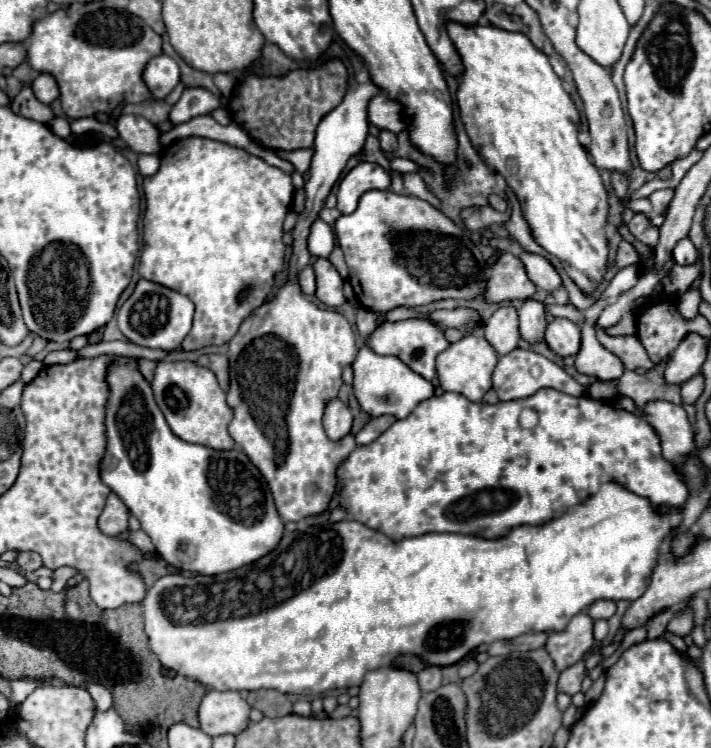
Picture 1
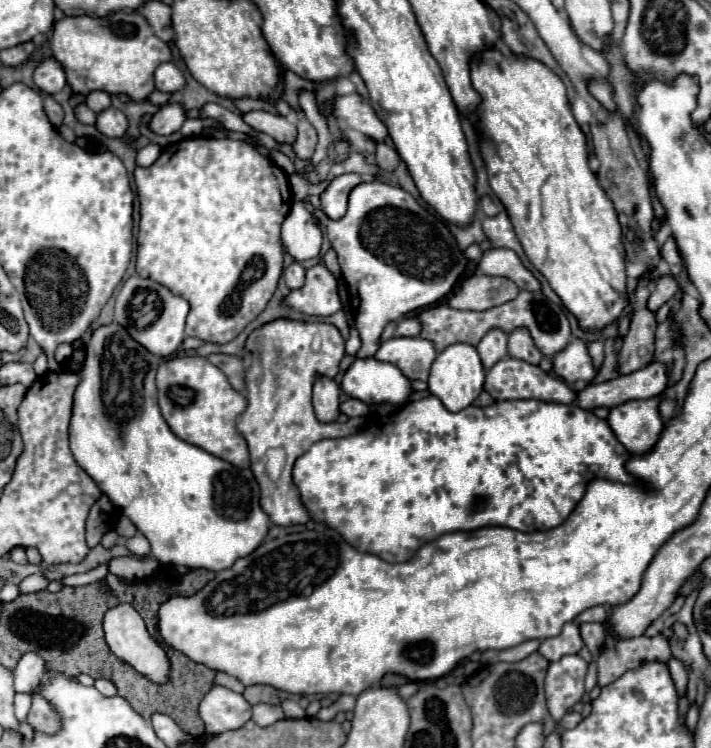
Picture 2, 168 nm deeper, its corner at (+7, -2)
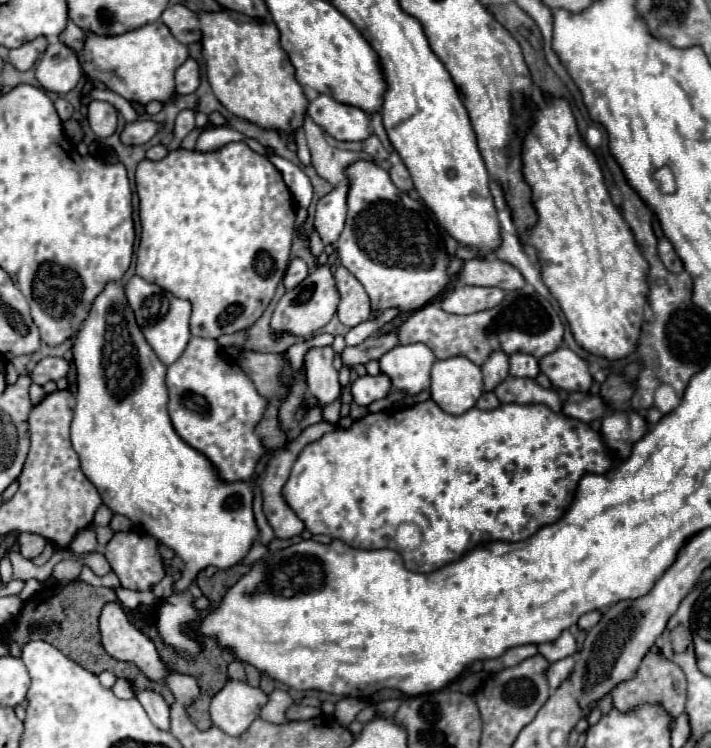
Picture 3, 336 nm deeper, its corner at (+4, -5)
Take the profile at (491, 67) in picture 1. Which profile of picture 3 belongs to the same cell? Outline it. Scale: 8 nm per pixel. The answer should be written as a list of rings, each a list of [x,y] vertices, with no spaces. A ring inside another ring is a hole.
[[[552,99],[550,103],[546,103],[546,107],[538,107],[536,105],[532,117],[534,117],[534,125],[528,131],[528,135],[524,139],[524,147],[522,147],[522,161],[524,161],[524,169],[522,171],[524,171],[526,183],[532,187],[532,203],[536,207],[536,211],[538,211],[538,223],[526,233],[524,239],[526,239],[528,245],[532,245],[538,251],[538,259],[540,259],[540,265],[542,265],[542,279],[544,279],[546,287],[550,289],[552,297],[558,301],[558,305],[560,305],[560,309],[562,309],[562,313],[564,313],[564,317],[566,317],[566,321],[570,325],[570,331],[572,331],[576,343],[584,351],[588,351],[592,355],[600,355],[600,357],[604,357],[608,361],[624,359],[624,357],[634,353],[634,349],[638,345],[640,331],[642,331],[642,323],[644,323],[644,305],[648,301],[648,261],[640,253],[640,249],[638,249],[638,245],[634,241],[634,235],[632,235],[628,223],[624,221],[622,213],[618,211],[618,207],[610,199],[610,193],[608,193],[608,189],[604,185],[604,177],[602,177],[602,171],[600,171],[600,165],[598,165],[598,159],[590,151],[590,147],[582,141],[568,101]]]

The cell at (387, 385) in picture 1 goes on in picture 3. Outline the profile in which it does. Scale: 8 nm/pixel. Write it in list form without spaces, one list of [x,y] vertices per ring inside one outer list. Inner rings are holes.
[[[366,375],[366,377],[358,377],[358,381],[352,383],[352,395],[354,395],[354,403],[368,407],[372,401],[384,399],[390,391],[390,381],[386,375]]]

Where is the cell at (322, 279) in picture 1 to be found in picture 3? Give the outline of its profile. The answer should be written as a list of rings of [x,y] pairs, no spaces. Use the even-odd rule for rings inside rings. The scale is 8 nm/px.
[[[331,255],[325,265],[318,267],[314,273],[310,273],[296,289],[286,291],[282,295],[282,299],[276,303],[276,309],[272,313],[272,323],[270,323],[272,335],[280,337],[284,333],[292,333],[296,337],[308,339],[308,337],[312,337],[314,331],[322,329],[332,319],[332,315],[336,313],[336,307],[340,303],[340,293],[336,289],[334,275],[332,275],[331,270],[333,258],[335,260],[336,256]]]

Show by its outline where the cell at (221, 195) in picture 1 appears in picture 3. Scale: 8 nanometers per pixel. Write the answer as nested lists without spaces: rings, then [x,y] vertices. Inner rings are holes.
[[[228,143],[226,147],[222,147],[218,151],[212,151],[212,153],[186,151],[186,149],[178,147],[174,151],[168,151],[168,155],[164,159],[160,159],[160,161],[150,161],[150,159],[140,161],[140,165],[136,169],[136,191],[138,191],[140,201],[139,217],[140,225],[142,225],[140,245],[138,245],[138,261],[136,261],[136,275],[140,275],[146,281],[152,281],[152,283],[160,285],[162,289],[168,289],[168,293],[172,293],[172,295],[176,295],[180,299],[188,299],[192,303],[191,335],[218,339],[220,335],[236,333],[240,329],[246,329],[246,327],[254,325],[262,317],[264,309],[268,307],[268,303],[274,297],[274,291],[276,291],[278,283],[284,277],[284,271],[286,271],[288,261],[290,261],[292,239],[294,239],[296,201],[294,201],[292,193],[288,191],[288,187],[284,185],[284,179],[282,179],[280,171],[266,157],[254,153],[246,143]]]

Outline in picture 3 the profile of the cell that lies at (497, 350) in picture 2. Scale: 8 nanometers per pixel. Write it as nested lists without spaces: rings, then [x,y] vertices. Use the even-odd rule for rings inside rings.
[[[496,351],[488,357],[488,361],[482,365],[484,375],[484,391],[494,391],[504,377],[508,377],[508,357],[502,351]]]

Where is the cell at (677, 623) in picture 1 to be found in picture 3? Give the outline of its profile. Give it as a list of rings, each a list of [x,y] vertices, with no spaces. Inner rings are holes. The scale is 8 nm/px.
[[[660,653],[656,655],[646,655],[640,669],[636,671],[634,679],[630,681],[624,681],[620,683],[614,691],[612,691],[612,701],[614,701],[614,707],[622,713],[628,713],[628,711],[634,711],[636,707],[640,705],[646,705],[646,703],[656,703],[660,705],[666,715],[670,717],[670,729],[674,729],[676,725],[676,717],[684,711],[684,703],[686,703],[686,677],[684,677],[684,671],[668,661],[666,657],[662,657]]]

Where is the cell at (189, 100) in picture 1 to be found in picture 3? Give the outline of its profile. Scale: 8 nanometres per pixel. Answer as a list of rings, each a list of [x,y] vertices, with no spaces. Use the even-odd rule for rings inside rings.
[[[134,121],[134,123],[126,123],[122,133],[120,133],[120,141],[124,145],[142,145],[146,141],[150,141],[156,133],[158,133],[160,125],[154,121]]]

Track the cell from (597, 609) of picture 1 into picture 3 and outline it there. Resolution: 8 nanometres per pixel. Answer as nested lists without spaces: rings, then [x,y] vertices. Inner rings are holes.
[[[590,611],[590,613],[586,613],[586,615],[582,615],[582,617],[578,619],[578,627],[584,629],[584,631],[588,631],[588,629],[594,627],[598,621],[600,621],[600,611]]]

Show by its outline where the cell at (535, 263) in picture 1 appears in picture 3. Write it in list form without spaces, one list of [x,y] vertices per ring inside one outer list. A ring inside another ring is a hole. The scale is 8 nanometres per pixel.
[[[470,259],[464,261],[458,279],[464,285],[498,287],[502,291],[514,291],[524,287],[524,277],[512,265],[498,259]]]

